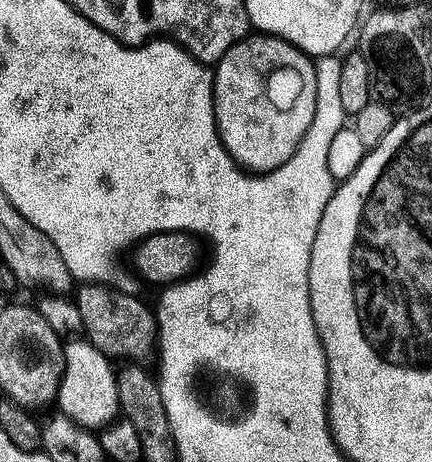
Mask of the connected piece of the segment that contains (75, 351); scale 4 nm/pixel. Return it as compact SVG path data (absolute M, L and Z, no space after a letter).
M74 338L65 345L66 366L56 401L61 415L72 418L81 428L101 430L119 419L118 378L115 365L85 338Z

